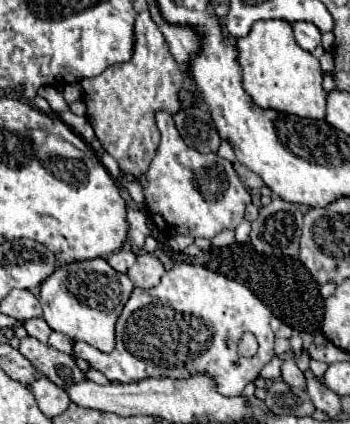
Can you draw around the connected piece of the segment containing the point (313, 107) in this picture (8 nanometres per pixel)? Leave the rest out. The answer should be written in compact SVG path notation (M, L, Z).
M260 20L252 26L248 36L244 36L236 42L236 46L240 52L238 62L242 66L242 86L260 108L274 108L274 110L296 114L302 118L324 120L324 112L326 112L326 92L322 88L324 72L320 70L320 62L308 50L302 50L296 44L290 22L286 22L286 20Z

